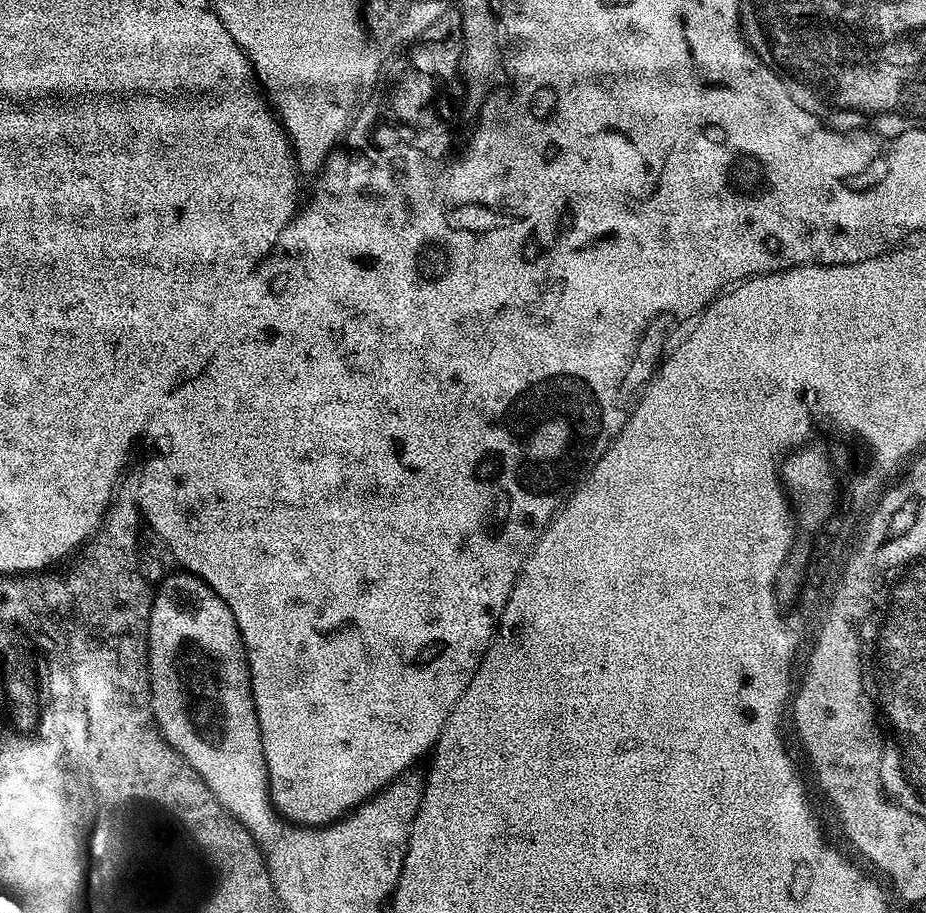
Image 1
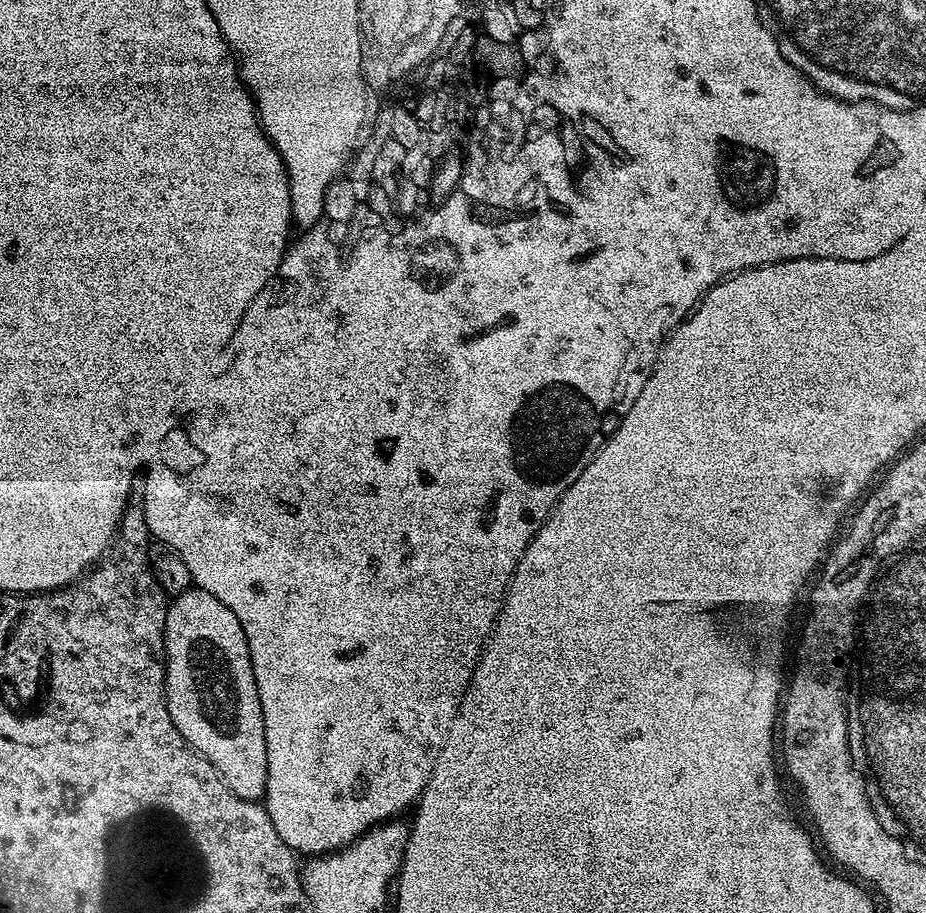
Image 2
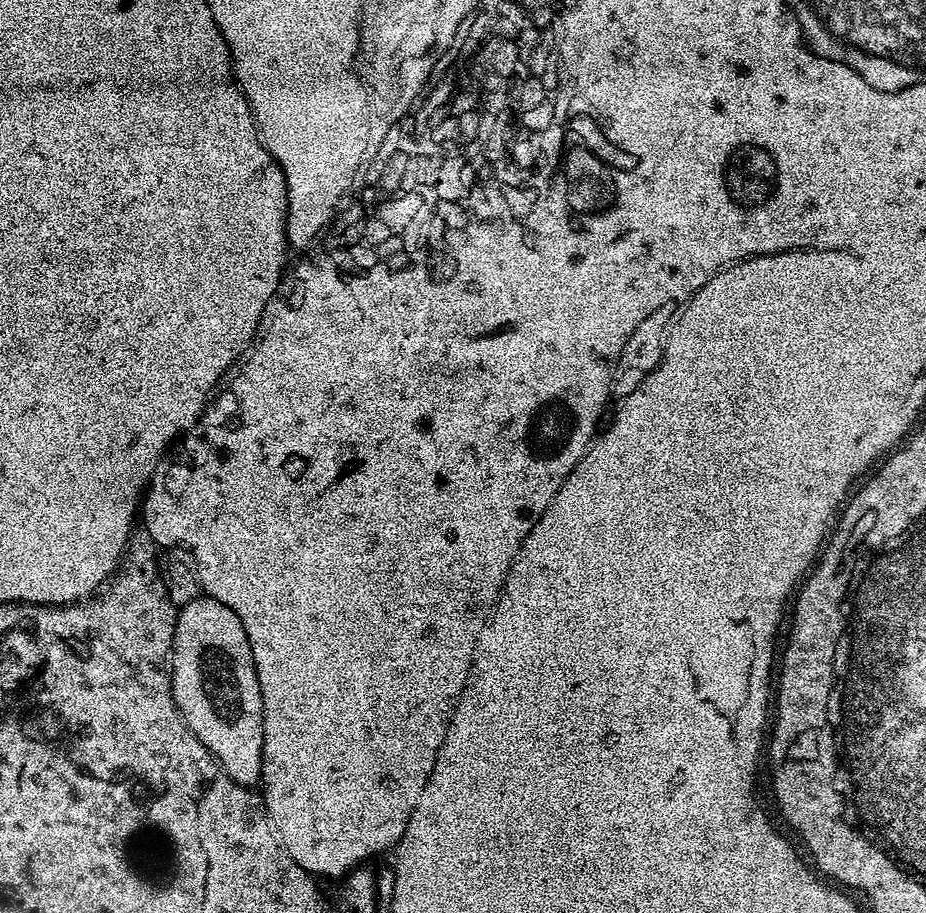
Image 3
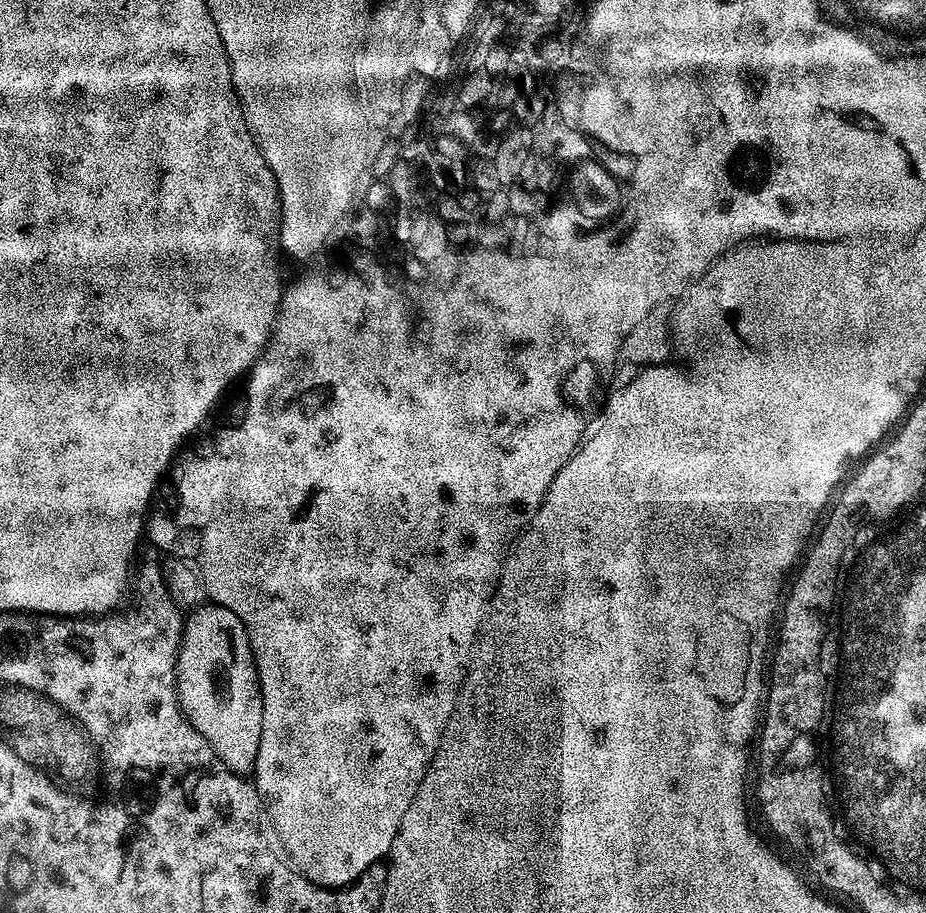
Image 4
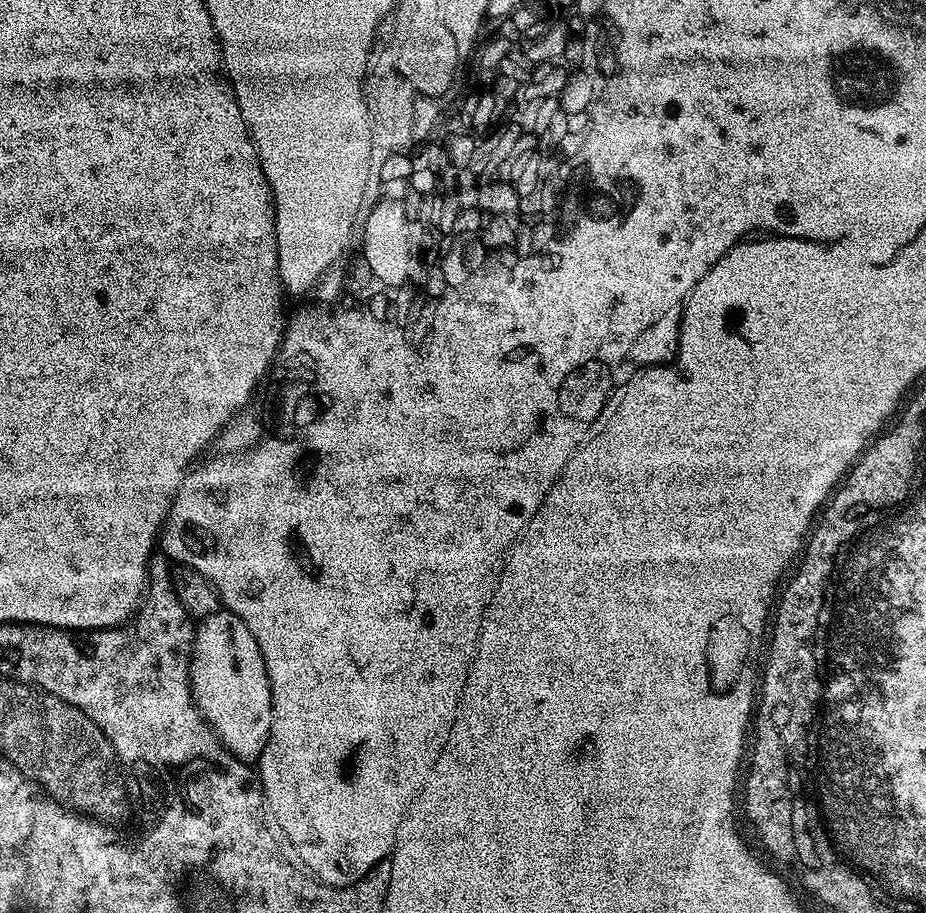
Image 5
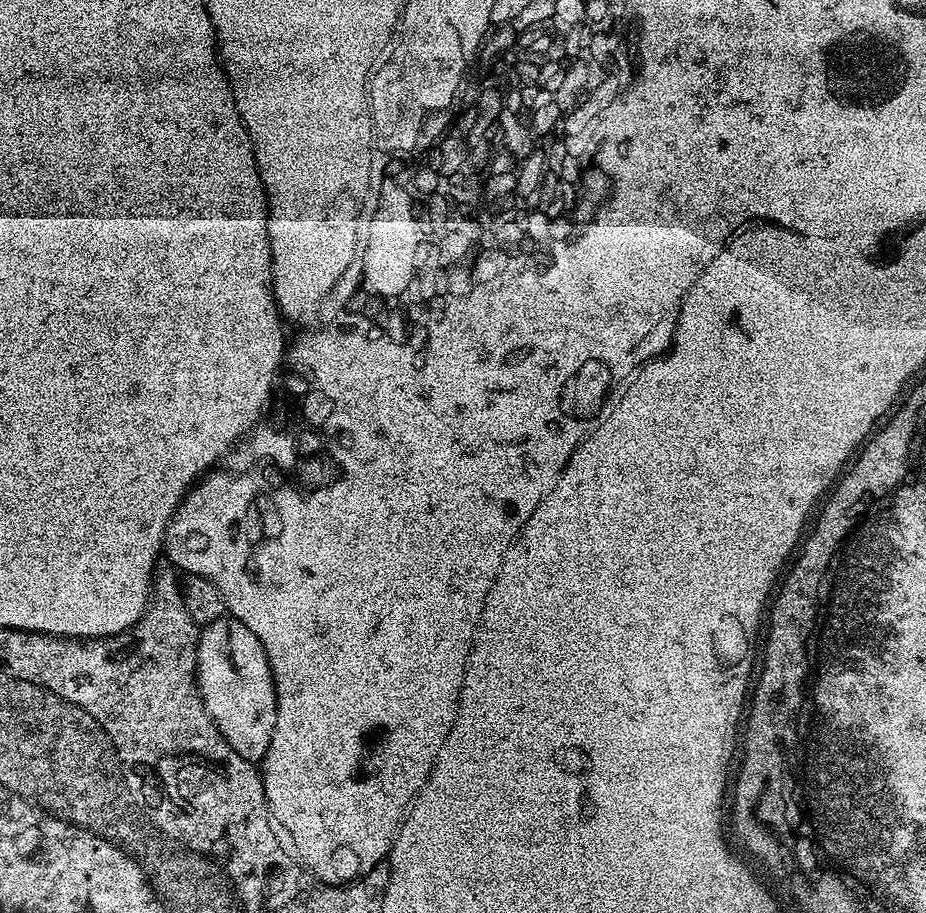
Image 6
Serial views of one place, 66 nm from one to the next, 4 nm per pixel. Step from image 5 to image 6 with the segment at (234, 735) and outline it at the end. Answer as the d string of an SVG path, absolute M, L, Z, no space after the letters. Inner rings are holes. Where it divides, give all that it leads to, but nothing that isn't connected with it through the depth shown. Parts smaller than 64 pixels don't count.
M230 614L200 628L196 651L196 686L200 700L210 718L218 726L222 738L242 758L263 761L270 750L270 738L276 721L276 687L272 681L272 667L268 665L262 642Z

